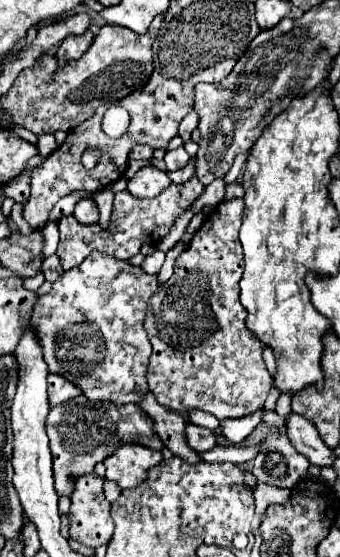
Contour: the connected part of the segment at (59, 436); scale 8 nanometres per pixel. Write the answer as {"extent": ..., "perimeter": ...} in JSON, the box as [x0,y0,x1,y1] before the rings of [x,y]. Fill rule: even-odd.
{"extent":[47,396,161,496],"perimeter":[[[83,396],[51,408],[47,418],[47,436],[51,440],[55,490],[59,496],[69,496],[75,480],[93,472],[93,466],[103,462],[121,444],[133,442],[161,450],[161,438],[153,432],[153,420],[139,408],[139,404],[119,406],[111,402],[89,402]]]}

